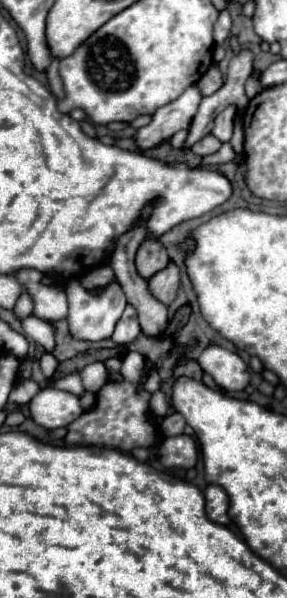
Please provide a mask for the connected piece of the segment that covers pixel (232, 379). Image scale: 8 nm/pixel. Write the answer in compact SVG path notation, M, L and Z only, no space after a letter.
M209 345L199 355L197 363L227 391L243 391L249 385L249 367L237 353L219 345Z

